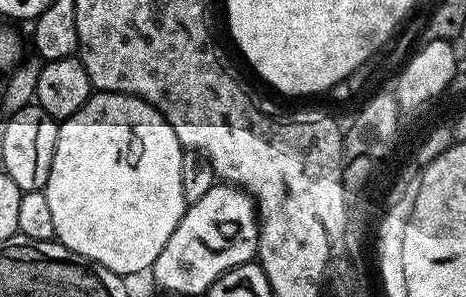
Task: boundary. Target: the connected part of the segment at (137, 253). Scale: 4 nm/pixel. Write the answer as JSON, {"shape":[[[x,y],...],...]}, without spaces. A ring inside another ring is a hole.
{"shape":[[[96,91],[89,95],[88,100],[82,105],[82,109],[78,109],[56,128],[54,161],[50,161],[50,177],[43,189],[46,202],[52,210],[56,239],[66,249],[78,253],[83,259],[102,265],[121,277],[136,275],[139,271],[147,272],[154,265],[158,253],[162,253],[162,249],[166,249],[166,241],[170,241],[170,233],[174,233],[174,229],[178,229],[178,221],[182,221],[186,210],[182,193],[182,169],[186,166],[184,158],[186,158],[186,152],[180,146],[174,129],[170,129],[170,125],[162,117],[162,113],[153,109],[146,100],[138,98],[137,95],[120,95],[116,91]]]}

